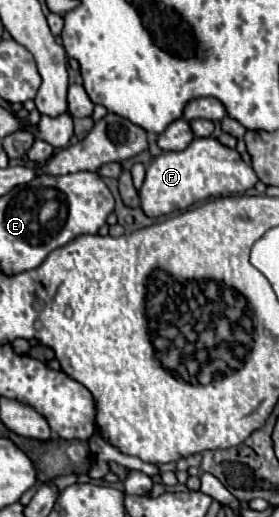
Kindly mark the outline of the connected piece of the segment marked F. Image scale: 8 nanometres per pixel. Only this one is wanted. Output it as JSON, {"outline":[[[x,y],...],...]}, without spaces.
{"outline":[[[195,138],[181,152],[163,152],[147,168],[145,182],[139,190],[141,208],[147,216],[163,216],[175,210],[187,210],[195,202],[211,196],[229,196],[251,190],[259,182],[255,170],[243,162],[237,150],[223,146],[217,138]]]}

